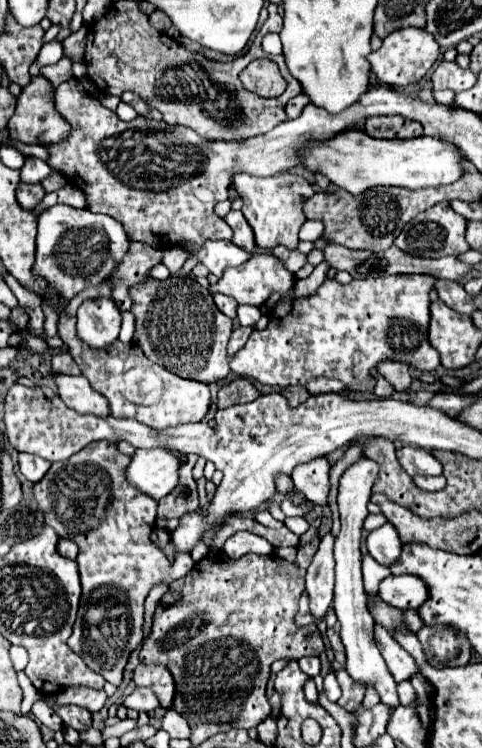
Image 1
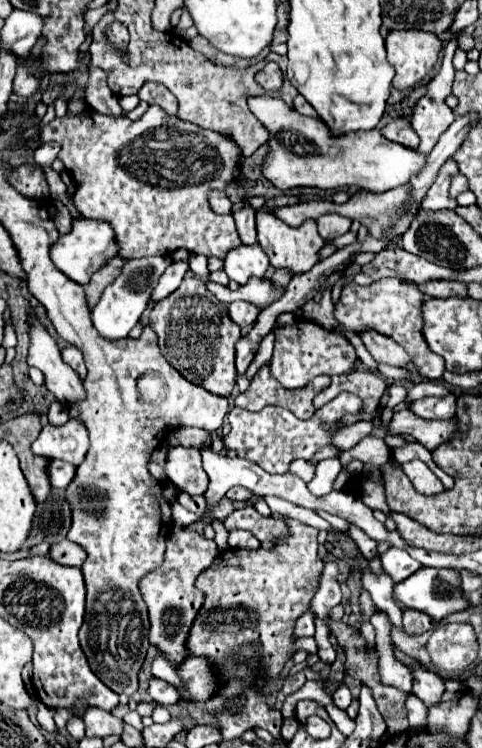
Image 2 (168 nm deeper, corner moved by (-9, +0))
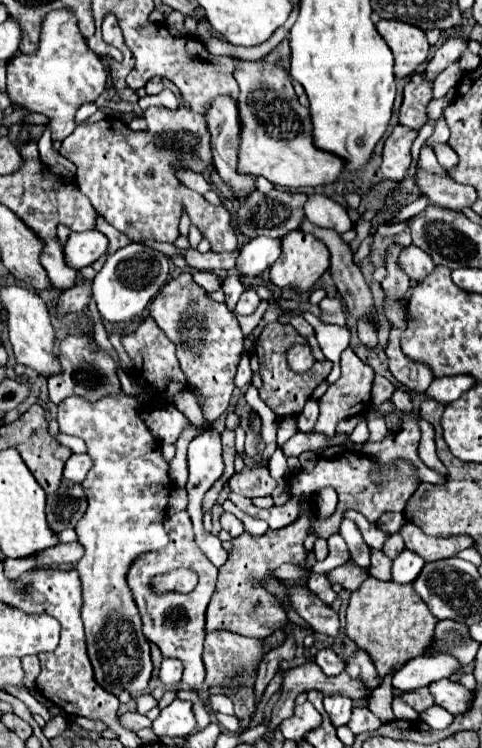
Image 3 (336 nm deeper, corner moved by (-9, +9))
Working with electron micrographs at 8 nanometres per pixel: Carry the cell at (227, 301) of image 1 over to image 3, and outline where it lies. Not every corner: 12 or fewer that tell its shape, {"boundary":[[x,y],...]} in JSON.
{"boundary":[[245,290],[233,312],[237,316],[253,314],[259,296]]}

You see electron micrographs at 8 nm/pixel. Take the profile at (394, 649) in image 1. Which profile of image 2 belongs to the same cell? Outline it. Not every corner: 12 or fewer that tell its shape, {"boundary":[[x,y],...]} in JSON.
{"boundary":[[423,667],[413,671],[413,693],[427,705],[439,705],[443,679]]}

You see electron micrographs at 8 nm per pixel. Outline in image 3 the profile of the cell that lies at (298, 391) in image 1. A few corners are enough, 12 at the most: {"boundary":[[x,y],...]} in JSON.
{"boundary":[[271,322],[257,342],[261,400],[277,416],[303,412],[331,362],[295,374],[285,350],[303,342]]}

